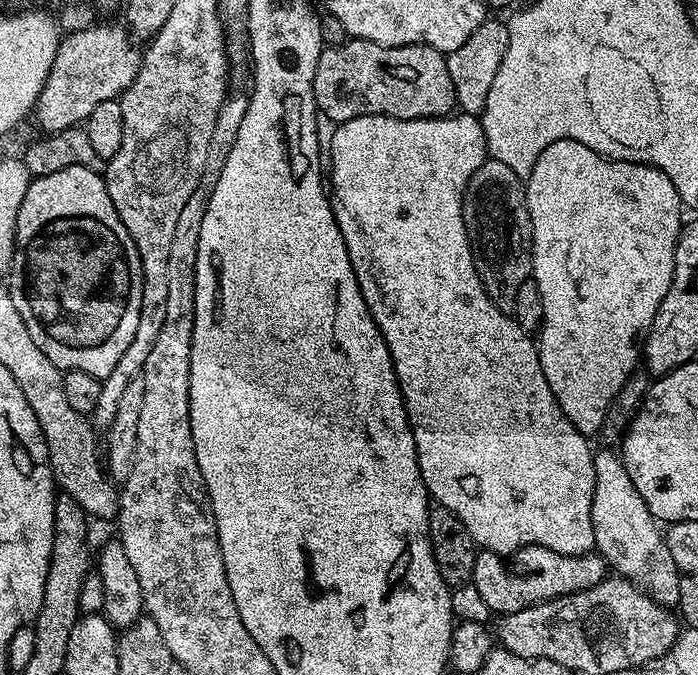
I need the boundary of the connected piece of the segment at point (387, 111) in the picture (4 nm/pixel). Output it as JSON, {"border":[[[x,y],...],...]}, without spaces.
{"border":[[[345,39],[345,44],[325,47],[314,70],[314,98],[319,114],[338,124],[363,116],[393,116],[399,120],[435,120],[457,107],[454,81],[450,79],[445,53],[425,44],[407,44],[391,48],[369,40]]]}

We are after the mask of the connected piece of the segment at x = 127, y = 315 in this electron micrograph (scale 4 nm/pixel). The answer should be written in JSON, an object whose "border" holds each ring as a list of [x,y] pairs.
{"border":[[[70,166],[66,170],[58,170],[58,174],[46,174],[33,179],[32,185],[26,190],[26,198],[22,198],[22,206],[18,206],[16,253],[12,256],[11,276],[14,306],[18,306],[18,314],[22,314],[22,322],[26,322],[26,330],[30,330],[30,338],[34,338],[38,350],[42,350],[42,354],[46,354],[46,358],[50,358],[50,362],[54,362],[58,369],[86,370],[86,374],[94,374],[94,378],[99,380],[107,378],[110,370],[118,366],[130,342],[134,342],[134,333],[138,331],[138,314],[142,314],[142,262],[138,258],[134,238],[130,238],[130,230],[126,230],[122,218],[118,218],[118,210],[114,210],[114,202],[110,202],[110,194],[101,173],[86,170],[86,166]]]}

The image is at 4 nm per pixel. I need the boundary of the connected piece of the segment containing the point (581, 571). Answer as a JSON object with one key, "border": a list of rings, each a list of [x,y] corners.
{"border":[[[528,544],[506,557],[496,552],[477,551],[471,584],[476,587],[478,594],[482,594],[489,613],[507,614],[552,600],[556,596],[590,590],[601,584],[609,572],[607,561],[595,550],[583,552],[581,556],[567,556],[546,546]]]}

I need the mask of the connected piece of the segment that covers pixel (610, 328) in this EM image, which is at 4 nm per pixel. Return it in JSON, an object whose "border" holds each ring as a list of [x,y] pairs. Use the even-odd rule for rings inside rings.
{"border":[[[559,140],[546,146],[546,150],[538,154],[538,162],[534,162],[534,170],[526,178],[526,195],[532,223],[531,279],[536,281],[538,294],[542,294],[544,315],[544,324],[538,333],[542,374],[546,374],[546,382],[550,382],[550,390],[566,418],[581,434],[592,438],[599,433],[610,406],[616,403],[616,396],[622,390],[622,386],[632,377],[633,372],[637,371],[642,360],[643,342],[648,336],[648,331],[652,329],[652,323],[658,314],[658,306],[662,306],[662,298],[666,298],[672,285],[674,254],[682,227],[680,195],[674,182],[670,182],[670,178],[662,170],[651,168],[649,164],[635,164],[629,160],[610,160],[607,156],[599,156],[597,152],[590,150],[590,146],[582,146],[582,142],[573,140]]]}

